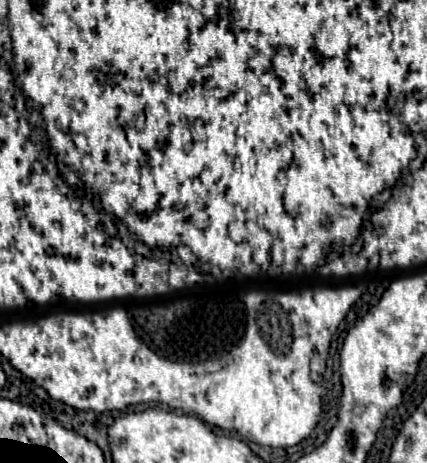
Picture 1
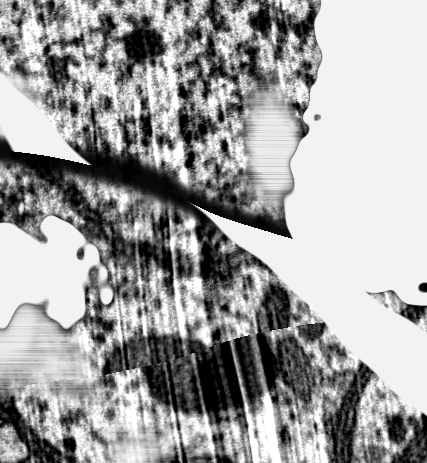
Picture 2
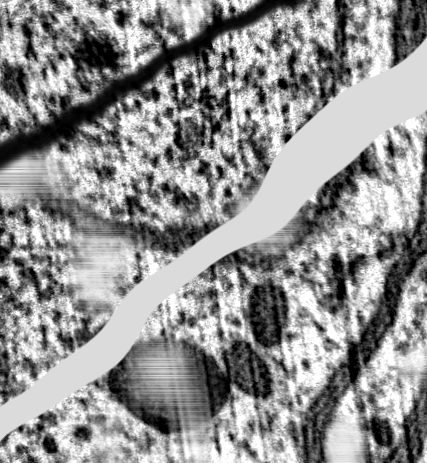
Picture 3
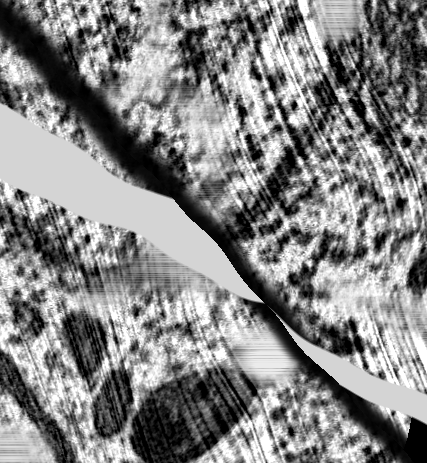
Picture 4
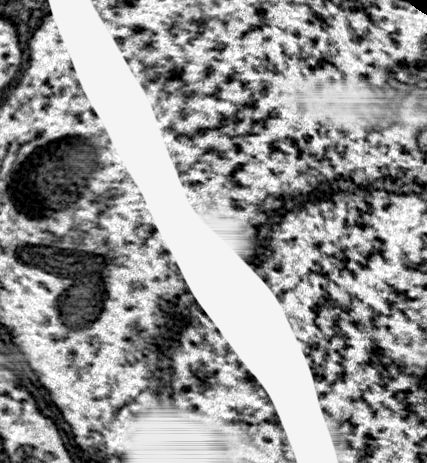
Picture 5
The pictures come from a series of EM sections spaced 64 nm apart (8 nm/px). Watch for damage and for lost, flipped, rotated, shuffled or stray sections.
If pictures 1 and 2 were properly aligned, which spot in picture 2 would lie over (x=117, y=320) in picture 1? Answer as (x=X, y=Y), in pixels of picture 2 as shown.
(x=135, y=379)

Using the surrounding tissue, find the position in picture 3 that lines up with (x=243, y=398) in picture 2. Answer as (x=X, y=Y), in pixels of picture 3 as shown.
(x=204, y=416)

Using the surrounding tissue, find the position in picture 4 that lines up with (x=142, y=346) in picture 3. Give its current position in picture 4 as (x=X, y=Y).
(x=213, y=369)

